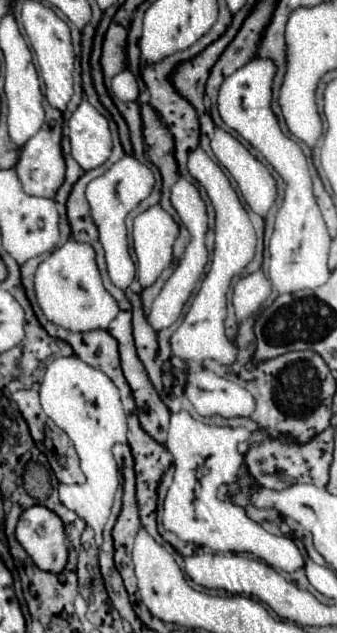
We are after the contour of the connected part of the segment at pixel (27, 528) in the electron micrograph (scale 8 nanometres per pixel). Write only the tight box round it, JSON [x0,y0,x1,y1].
[17,505,67,573]

